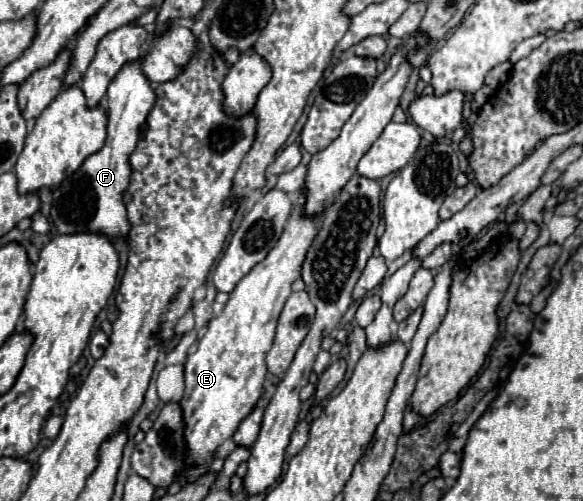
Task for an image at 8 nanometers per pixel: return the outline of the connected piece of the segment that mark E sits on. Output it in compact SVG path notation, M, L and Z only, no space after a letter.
M302 189L274 249L234 287L224 311L210 319L204 337L198 341L198 349L188 355L186 391L180 401L186 421L184 435L188 441L188 457L192 457L192 469L186 473L188 481L196 481L196 477L206 473L216 447L234 435L240 421L262 397L262 383L266 377L264 357L272 347L280 311L292 295L292 283L302 273L302 263L322 221L322 213L308 215L304 207L306 191Z

